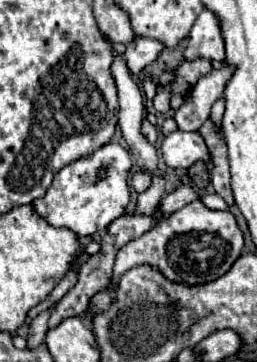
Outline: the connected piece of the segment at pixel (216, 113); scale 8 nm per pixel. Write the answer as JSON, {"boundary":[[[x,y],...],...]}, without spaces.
{"boundary":[[[220,98],[220,100],[216,100],[216,104],[212,106],[210,118],[208,118],[208,120],[214,124],[216,130],[220,130],[220,118],[222,118],[222,114],[224,114],[224,100]]]}

